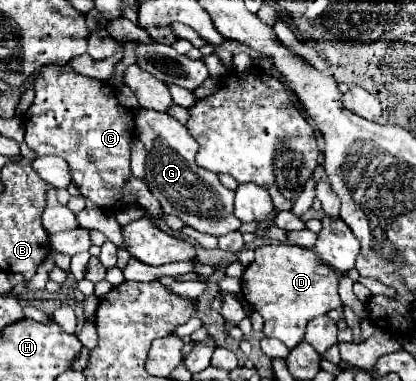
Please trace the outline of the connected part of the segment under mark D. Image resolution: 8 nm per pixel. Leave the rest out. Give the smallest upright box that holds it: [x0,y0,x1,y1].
[243,244,343,348]

